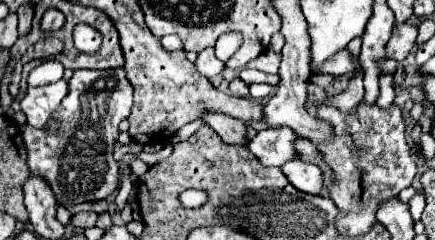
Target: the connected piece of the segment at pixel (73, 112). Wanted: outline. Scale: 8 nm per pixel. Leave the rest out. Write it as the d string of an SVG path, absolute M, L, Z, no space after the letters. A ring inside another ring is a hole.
M119 69L75 71L63 105L45 129L25 125L23 141L27 163L35 175L55 175L55 195L59 205L107 199L119 181L119 163L113 159L113 145L119 135L121 119L129 117L133 87ZM41 149L57 149L41 153Z

